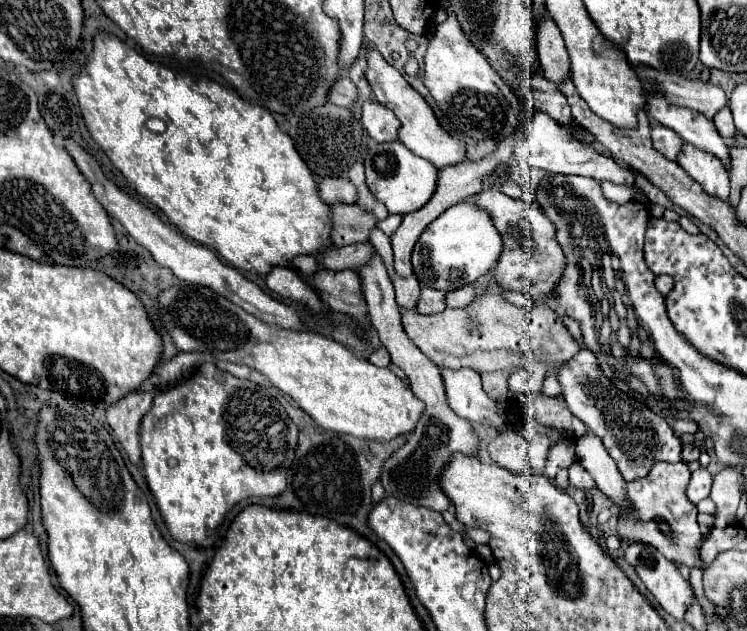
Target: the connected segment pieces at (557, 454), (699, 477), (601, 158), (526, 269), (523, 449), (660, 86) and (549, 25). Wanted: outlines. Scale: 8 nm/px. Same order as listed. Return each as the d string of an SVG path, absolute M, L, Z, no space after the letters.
M558 443L558 445L550 447L548 463L546 463L544 473L554 481L556 475L558 475L558 471L568 469L574 461L576 461L576 457L574 457L574 451L568 451L568 443Z
M698 469L692 473L692 479L688 483L686 495L690 499L690 503L698 503L702 499L706 499L710 495L710 487L712 487L712 475L706 469Z
M536 111L526 125L526 145L528 145L528 155L530 155L530 163L534 163L540 169L546 169L548 173L562 173L562 175L582 175L582 177L592 177L596 181L612 181L616 185L626 185L626 187L634 187L634 175L632 171L614 161L612 157L606 157L602 153L598 153L594 149L594 145L584 145L582 141L578 141L568 127L560 125L558 121L554 121L552 117L544 115L542 111Z
M494 189L474 195L472 203L490 215L492 223L502 235L504 251L500 253L500 259L496 263L496 283L510 291L528 293L534 299L534 303L544 301L544 297L554 291L558 273L564 267L564 255L560 245L556 243L556 229L542 213L540 205L524 205L522 201L510 199Z
M508 429L496 437L496 445L490 451L490 457L494 463L508 467L514 473L530 475L530 463L528 463L528 447L530 443L516 431Z
M632 65L632 69L638 75L642 87L652 95L662 97L674 105L690 107L706 115L708 119L712 119L728 103L724 91L716 85L704 81L690 81L682 75L662 73L646 65Z
M550 17L536 19L536 41L538 41L538 57L540 57L540 67L542 75L560 87L564 79L570 79L570 63L568 63L568 53L564 47L564 39L560 29Z

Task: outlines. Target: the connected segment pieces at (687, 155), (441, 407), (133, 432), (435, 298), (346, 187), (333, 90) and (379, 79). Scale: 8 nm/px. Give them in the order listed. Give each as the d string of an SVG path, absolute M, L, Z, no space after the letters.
M684 143L684 151L678 159L680 167L696 179L704 187L708 195L714 195L716 199L724 199L728 203L730 199L730 179L726 169L722 167L720 159L716 159L710 153L704 153L690 143Z
M372 251L372 259L368 261L368 267L360 267L360 271L356 271L356 273L358 273L362 293L366 297L368 309L370 309L372 325L378 331L380 343L384 343L384 347L388 349L388 353L392 357L392 363L396 363L408 375L412 393L424 403L424 415L420 417L420 423L416 425L414 433L408 437L406 445L400 447L384 463L380 481L382 481L388 495L394 495L394 497L398 497L406 503L430 507L434 511L450 509L450 501L440 491L438 475L440 475L444 463L450 459L452 453L462 451L466 455L476 455L480 439L474 433L472 423L468 423L466 419L462 419L462 417L458 417L450 411L450 407L446 405L444 385L442 385L442 377L440 377L438 367L422 351L418 351L418 347L404 333L402 323L400 323L400 309L394 301L394 285L388 277L384 259L380 257L380 253Z
M136 391L124 395L118 403L106 409L108 425L112 427L114 435L126 449L130 461L138 465L140 461L140 445L138 445L138 429L142 415L152 407L152 395L146 391Z
M422 287L422 289L420 289L418 303L416 303L416 309L418 309L418 313L422 313L422 315L440 313L442 309L446 309L446 305L444 305L444 293L442 293L442 291L436 291L436 289Z
M328 177L318 181L318 195L326 203L354 203L356 187L346 177Z
M340 77L336 79L336 83L332 83L326 101L338 107L350 107L354 99L356 99L356 87L348 77Z
M364 41L364 47L366 47L366 61L368 61L368 67L366 67L364 75L368 79L368 85L372 89L374 99L378 103L382 103L384 107L388 107L390 111L394 111L394 115L400 119L400 141L412 153L428 159L438 169L464 161L464 143L454 139L446 131L442 131L442 127L436 121L436 117L434 117L432 109L428 107L428 103L406 83L406 79L400 75L398 69L394 69L392 65L388 65L384 61L384 57L372 47L370 41Z

